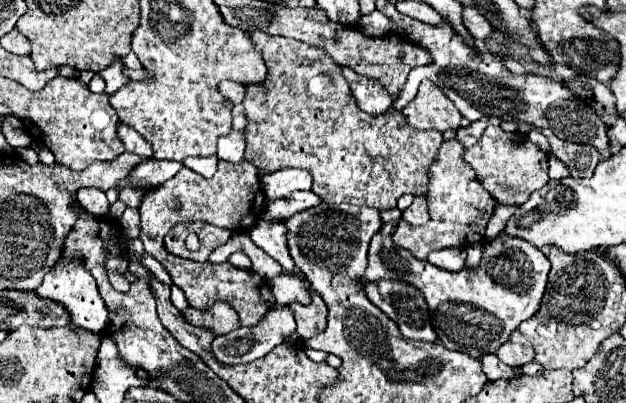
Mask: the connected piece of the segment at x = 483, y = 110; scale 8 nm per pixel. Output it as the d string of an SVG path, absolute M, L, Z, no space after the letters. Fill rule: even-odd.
M409 20L403 26L403 32L411 42L423 46L431 54L431 64L415 68L405 86L401 88L401 94L393 100L395 110L403 110L403 106L413 100L413 90L417 90L419 82L423 78L431 78L443 94L457 106L457 110L467 120L479 120L479 118L499 118L509 122L523 122L531 124L535 128L551 128L561 140L571 140L579 144L591 144L597 146L597 150L603 154L609 148L607 138L607 126L601 122L601 118L595 114L595 110L585 104L579 98L573 98L569 88L553 78L537 76L537 74L513 74L505 68L503 60L495 54L481 54L473 48L469 48L463 38L453 30L453 26L443 20L441 24L425 24L419 20Z

